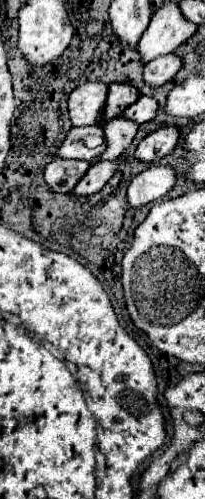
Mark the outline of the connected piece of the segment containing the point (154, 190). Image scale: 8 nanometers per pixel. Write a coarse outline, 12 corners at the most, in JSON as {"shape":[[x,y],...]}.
{"shape":[[151,165],[131,181],[127,201],[143,207],[165,197],[175,171]]}

